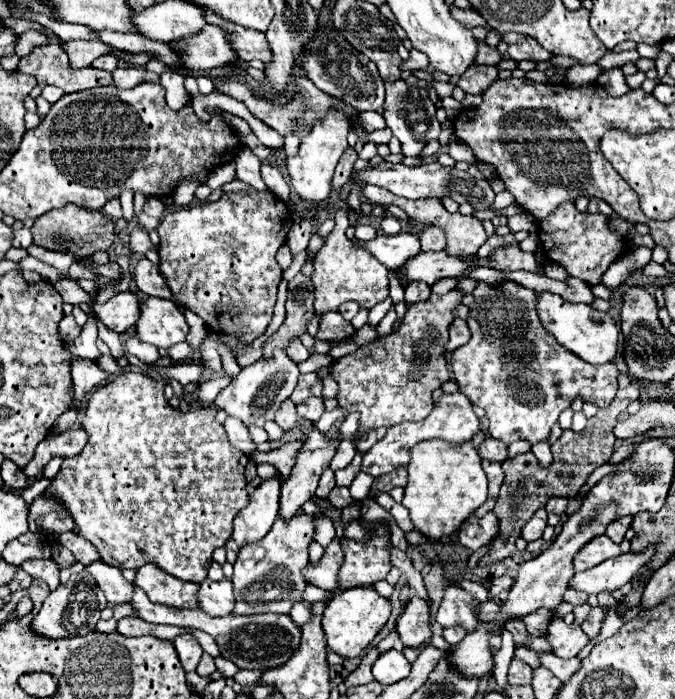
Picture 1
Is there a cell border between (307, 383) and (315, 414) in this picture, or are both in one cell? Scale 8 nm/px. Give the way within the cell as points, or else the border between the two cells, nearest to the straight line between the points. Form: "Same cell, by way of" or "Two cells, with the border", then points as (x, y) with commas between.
Two cells, with the border (296, 405), (305, 402), (305, 400), (307, 400), (309, 396), (322, 396)

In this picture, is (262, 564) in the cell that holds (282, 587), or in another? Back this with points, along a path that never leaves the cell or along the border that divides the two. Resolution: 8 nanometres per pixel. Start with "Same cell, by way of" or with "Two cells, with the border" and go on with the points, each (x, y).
Same cell, by way of (273, 576)

